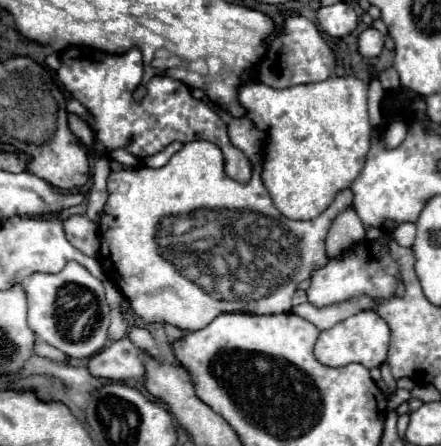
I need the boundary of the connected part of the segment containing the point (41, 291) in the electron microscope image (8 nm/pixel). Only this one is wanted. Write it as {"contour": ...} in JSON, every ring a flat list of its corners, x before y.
{"contour":[[68,263,54,275,34,273,22,287,28,297,28,327,40,341,78,359,86,359,106,345,110,307,104,297,102,281,92,277,82,265]]}

